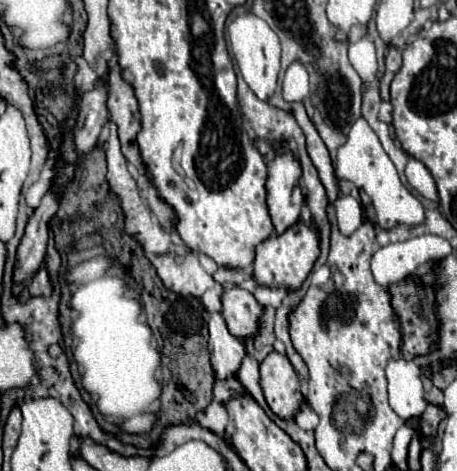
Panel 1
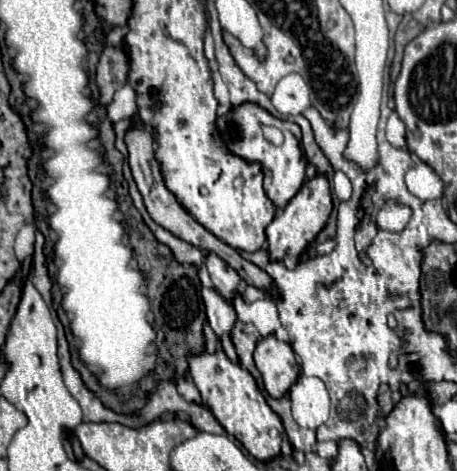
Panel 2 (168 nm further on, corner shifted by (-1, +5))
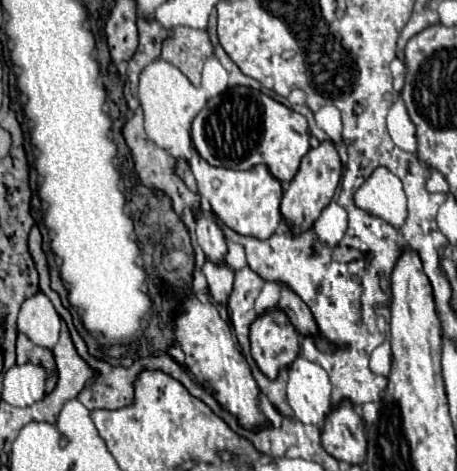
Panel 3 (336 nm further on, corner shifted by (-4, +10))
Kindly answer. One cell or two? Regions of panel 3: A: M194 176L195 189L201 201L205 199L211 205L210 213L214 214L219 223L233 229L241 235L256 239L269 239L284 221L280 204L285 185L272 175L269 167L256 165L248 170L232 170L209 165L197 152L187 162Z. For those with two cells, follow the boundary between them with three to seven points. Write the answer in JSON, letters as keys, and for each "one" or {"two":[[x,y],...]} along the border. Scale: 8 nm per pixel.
{"A":"one"}

